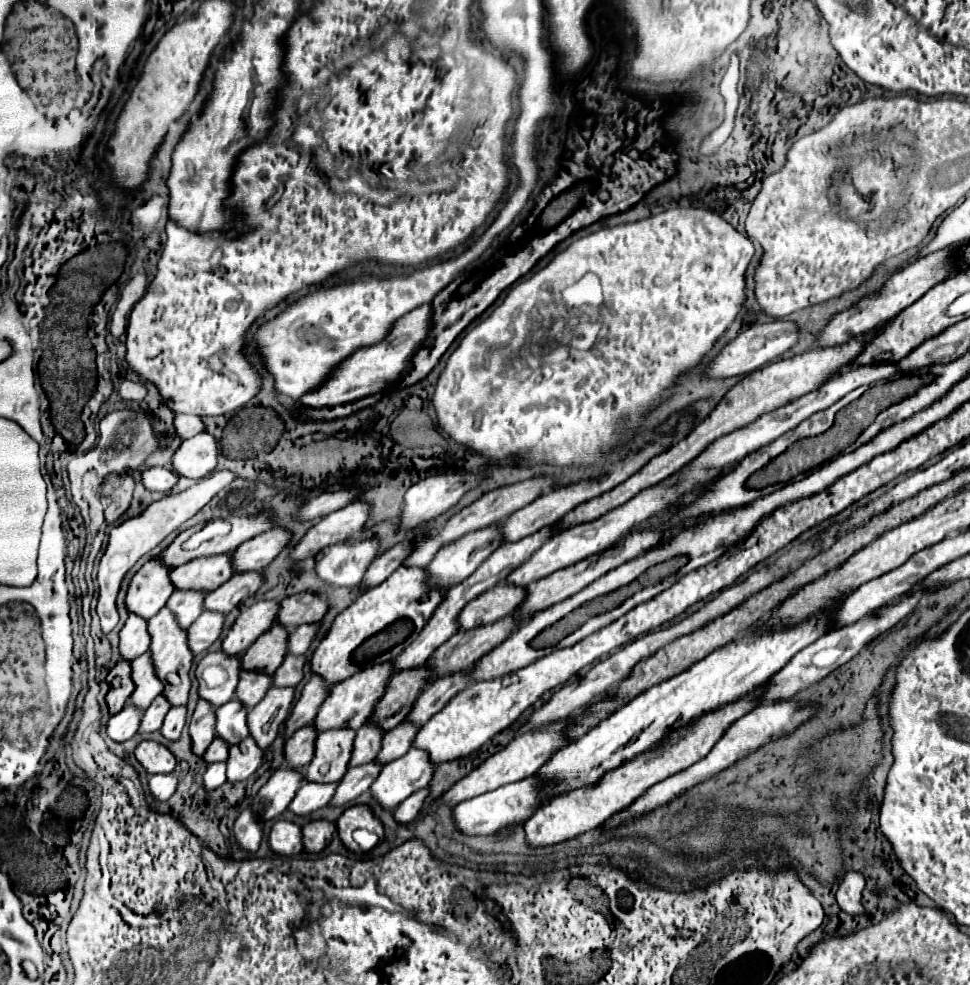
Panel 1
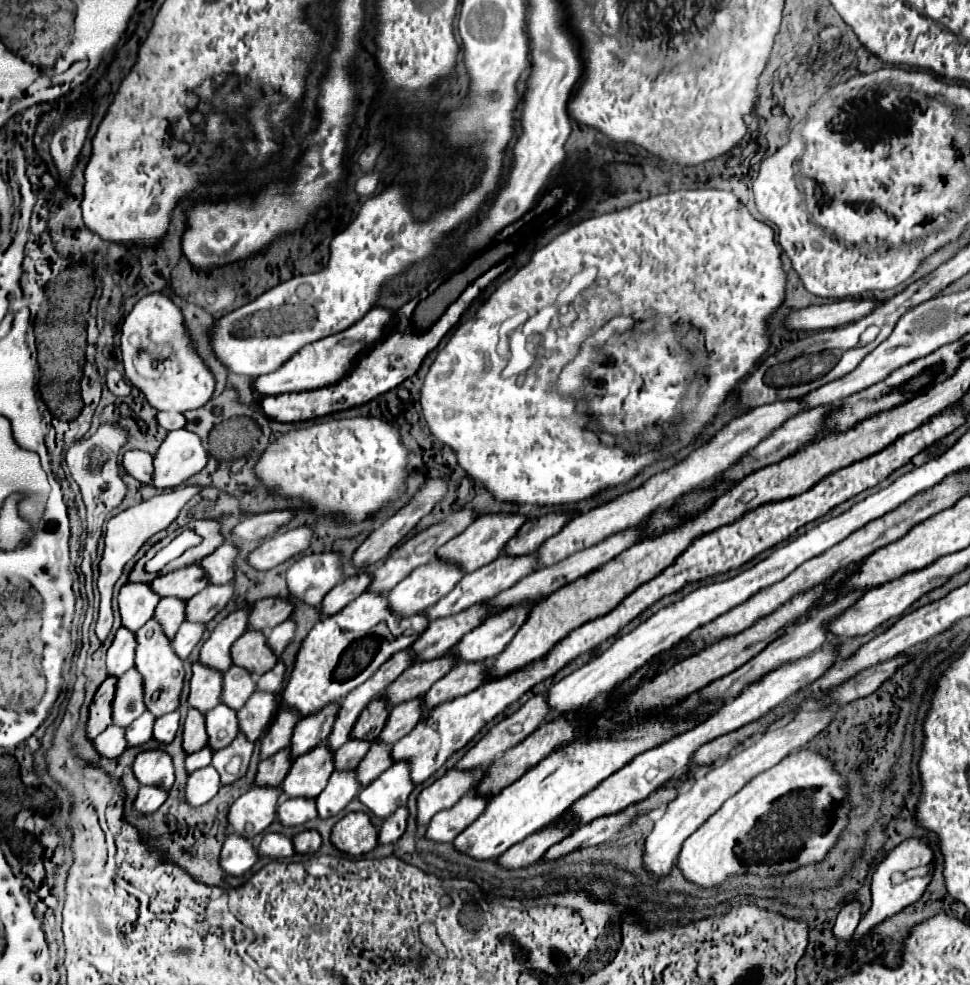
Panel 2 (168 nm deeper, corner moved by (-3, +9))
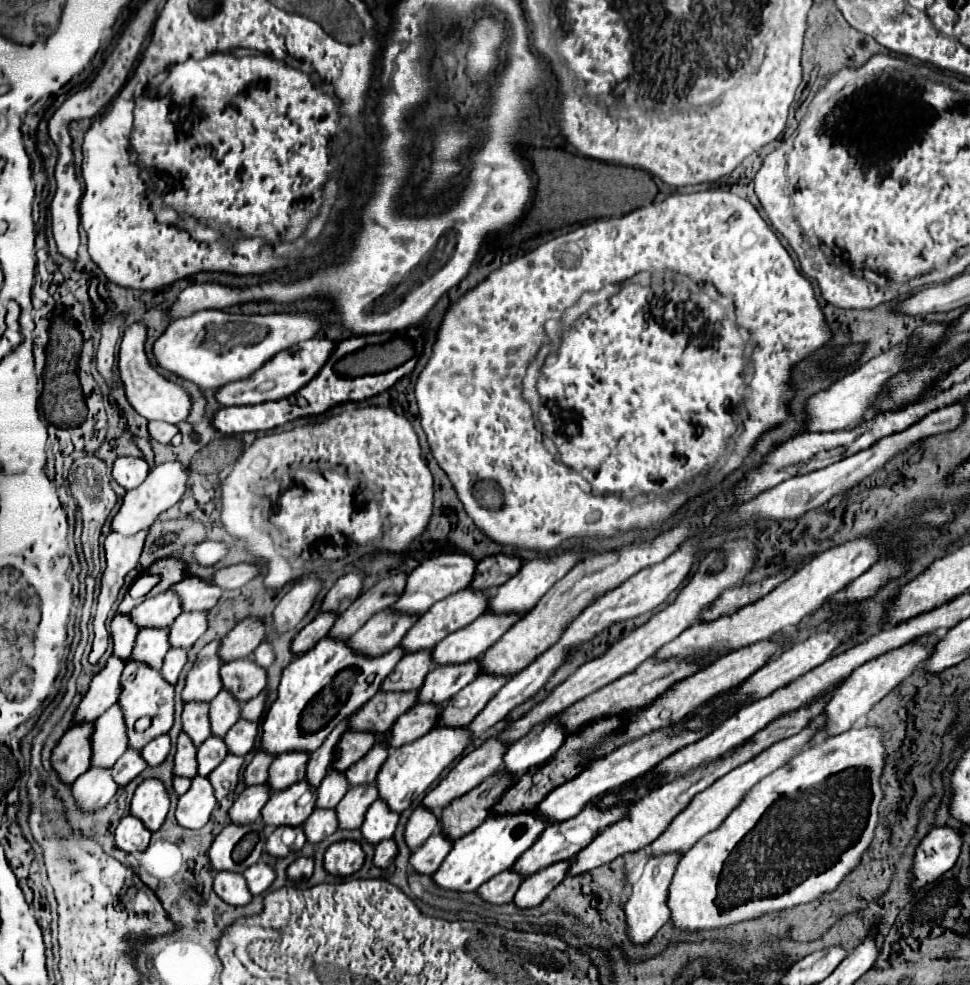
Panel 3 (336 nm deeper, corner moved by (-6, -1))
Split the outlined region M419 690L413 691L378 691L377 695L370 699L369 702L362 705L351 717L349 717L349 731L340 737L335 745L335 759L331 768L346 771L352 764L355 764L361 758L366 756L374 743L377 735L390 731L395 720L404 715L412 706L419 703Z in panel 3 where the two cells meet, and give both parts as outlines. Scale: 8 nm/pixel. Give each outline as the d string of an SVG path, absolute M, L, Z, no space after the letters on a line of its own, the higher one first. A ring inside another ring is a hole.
M419 690L378 691L349 717L349 731L367 731L375 735L390 731L398 717L419 703L418 693Z
M347 731L340 737L335 745L335 759L331 768L346 771L352 764L366 756L374 743L377 735L367 731Z

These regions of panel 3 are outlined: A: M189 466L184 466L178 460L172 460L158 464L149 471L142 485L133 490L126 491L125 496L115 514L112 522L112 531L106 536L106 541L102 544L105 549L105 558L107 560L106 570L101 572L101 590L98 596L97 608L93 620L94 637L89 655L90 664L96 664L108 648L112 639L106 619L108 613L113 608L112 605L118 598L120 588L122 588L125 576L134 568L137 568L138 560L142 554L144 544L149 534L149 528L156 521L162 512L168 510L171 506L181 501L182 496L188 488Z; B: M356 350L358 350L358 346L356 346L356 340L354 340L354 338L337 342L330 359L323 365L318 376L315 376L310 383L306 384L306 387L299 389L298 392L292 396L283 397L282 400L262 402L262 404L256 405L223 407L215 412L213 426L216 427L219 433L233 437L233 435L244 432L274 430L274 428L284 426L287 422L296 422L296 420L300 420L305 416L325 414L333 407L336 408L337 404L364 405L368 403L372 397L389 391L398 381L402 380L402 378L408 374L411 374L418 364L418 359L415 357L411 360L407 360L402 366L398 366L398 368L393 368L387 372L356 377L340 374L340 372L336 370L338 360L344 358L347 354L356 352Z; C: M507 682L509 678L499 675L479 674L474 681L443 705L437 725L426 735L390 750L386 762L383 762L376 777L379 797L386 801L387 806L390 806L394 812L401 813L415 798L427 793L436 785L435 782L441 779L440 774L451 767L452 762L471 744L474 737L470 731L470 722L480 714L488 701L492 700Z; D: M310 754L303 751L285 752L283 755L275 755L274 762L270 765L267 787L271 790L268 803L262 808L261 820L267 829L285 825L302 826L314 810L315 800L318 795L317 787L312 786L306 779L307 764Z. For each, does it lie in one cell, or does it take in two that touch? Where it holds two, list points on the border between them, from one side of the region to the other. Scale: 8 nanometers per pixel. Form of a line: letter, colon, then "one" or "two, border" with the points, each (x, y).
A: two, border (148, 529), (145, 527), (132, 534), (112, 531)
B: one
C: two, border (437, 725), (453, 725), (468, 725)
D: two, border (304, 780), (300, 779), (283, 790), (272, 794)

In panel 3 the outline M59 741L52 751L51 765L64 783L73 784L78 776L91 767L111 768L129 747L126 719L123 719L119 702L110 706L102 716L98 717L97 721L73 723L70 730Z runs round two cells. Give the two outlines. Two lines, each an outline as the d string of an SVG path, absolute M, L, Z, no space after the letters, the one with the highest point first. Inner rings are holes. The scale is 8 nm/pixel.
M119 702L110 706L95 721L91 743L93 752L91 767L111 768L129 747L126 719L123 719L123 711Z
M95 721L78 723L62 736L51 754L51 765L61 781L71 785L78 776L91 768L92 743Z

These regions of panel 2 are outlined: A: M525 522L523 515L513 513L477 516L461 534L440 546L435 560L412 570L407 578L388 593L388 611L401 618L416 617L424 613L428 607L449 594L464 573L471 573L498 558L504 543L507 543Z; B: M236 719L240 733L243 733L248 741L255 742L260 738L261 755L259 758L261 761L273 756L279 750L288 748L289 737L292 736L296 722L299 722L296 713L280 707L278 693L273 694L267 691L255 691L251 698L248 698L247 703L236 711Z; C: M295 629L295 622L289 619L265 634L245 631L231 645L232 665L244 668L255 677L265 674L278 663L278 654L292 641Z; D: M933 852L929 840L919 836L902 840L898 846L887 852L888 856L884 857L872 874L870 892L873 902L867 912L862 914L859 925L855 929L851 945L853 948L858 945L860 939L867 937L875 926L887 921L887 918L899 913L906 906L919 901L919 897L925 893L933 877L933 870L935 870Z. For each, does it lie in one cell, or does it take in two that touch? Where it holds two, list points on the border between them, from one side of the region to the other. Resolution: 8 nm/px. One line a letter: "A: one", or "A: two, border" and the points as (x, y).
A: two, border (436, 559), (449, 562), (464, 572)
B: two, border (280, 707), (269, 723), (260, 739)
C: two, border (265, 634), (264, 642), (277, 655)
D: one

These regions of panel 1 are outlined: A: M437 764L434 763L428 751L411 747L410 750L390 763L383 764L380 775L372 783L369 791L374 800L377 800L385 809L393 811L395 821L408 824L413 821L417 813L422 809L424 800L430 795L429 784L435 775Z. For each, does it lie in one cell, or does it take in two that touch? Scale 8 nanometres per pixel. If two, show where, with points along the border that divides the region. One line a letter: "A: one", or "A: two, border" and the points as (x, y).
A: two, border (428, 786), (426, 785), (421, 789), (415, 790), (393, 811)

